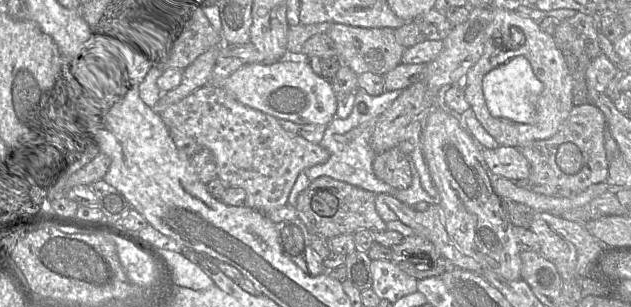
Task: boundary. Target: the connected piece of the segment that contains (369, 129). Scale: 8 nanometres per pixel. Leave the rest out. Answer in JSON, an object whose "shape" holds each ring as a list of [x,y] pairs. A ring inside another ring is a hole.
{"shape":[[[357,89],[354,106],[350,115],[345,119],[334,117],[326,126],[319,145],[329,152],[329,159],[324,164],[312,166],[304,171],[306,176],[316,180],[320,176],[328,176],[354,186],[363,188],[376,195],[394,195],[398,189],[379,180],[373,173],[372,164],[376,153],[370,145],[372,133],[379,116],[391,105],[403,90],[385,91],[380,95],[371,96],[363,89]]]}

